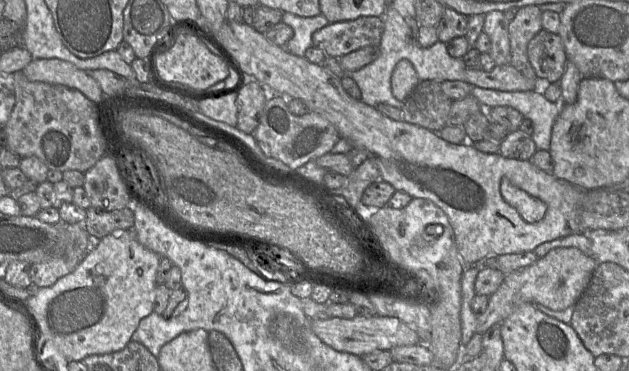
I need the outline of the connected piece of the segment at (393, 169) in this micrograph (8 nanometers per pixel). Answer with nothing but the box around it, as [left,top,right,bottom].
[214,21,588,271]

